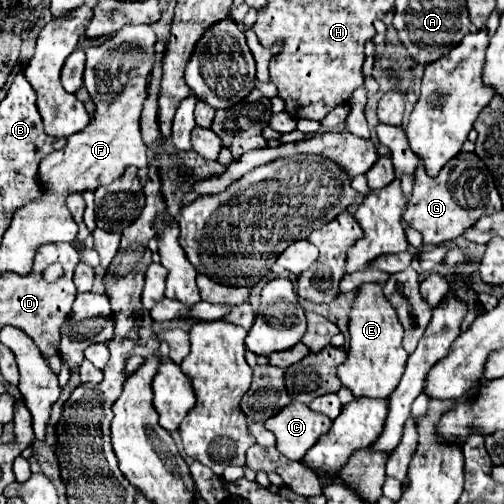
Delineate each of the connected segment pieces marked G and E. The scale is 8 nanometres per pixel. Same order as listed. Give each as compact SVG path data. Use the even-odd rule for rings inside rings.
M466 154L452 158L436 178L430 178L422 164L416 170L414 192L402 218L408 226L422 234L424 244L440 246L444 242L456 240L468 228L472 228L472 224L476 224L480 216L502 210L502 200L498 196L492 176L484 168L484 162L478 156L476 162L468 162L464 160L464 156Z
M362 284L350 310L350 352L346 362L338 368L342 386L346 386L354 398L388 398L394 392L408 360L408 352L402 348L402 336L402 324L392 304L388 304L382 284Z

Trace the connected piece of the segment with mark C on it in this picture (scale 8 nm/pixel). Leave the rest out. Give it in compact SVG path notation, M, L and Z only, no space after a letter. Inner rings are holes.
M290 402L264 424L276 436L278 452L298 462L318 442L318 438L328 434L332 428L332 420L328 416L312 412L300 402Z

